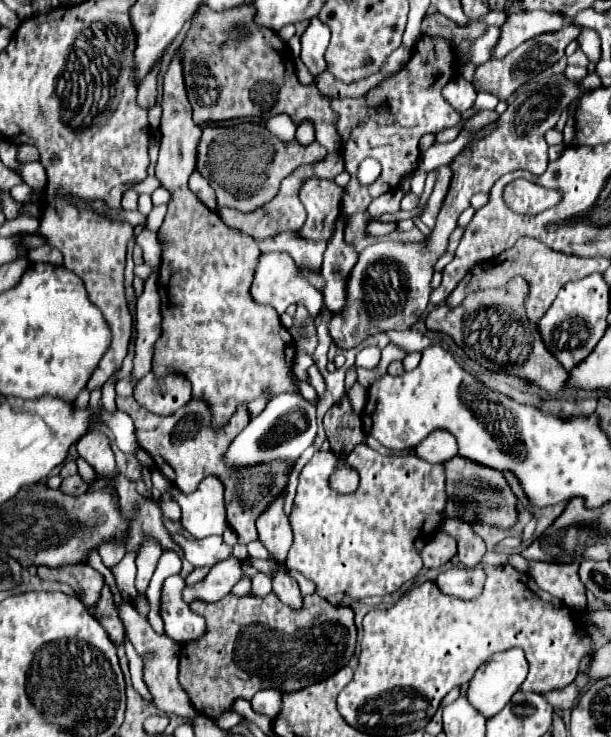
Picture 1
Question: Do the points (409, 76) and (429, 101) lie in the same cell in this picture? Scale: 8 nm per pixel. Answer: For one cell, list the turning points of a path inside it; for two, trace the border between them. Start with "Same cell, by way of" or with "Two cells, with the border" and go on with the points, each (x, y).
Same cell, by way of (415, 91)

